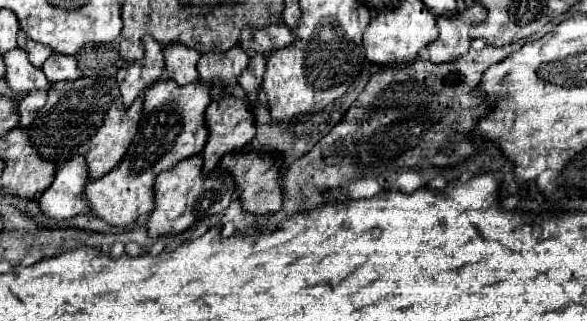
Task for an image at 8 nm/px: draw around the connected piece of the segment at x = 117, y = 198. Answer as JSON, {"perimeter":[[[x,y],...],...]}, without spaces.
{"perimeter":[[[159,80],[155,82],[155,86],[149,86],[145,90],[139,130],[123,160],[109,174],[99,180],[91,180],[85,186],[85,196],[91,214],[111,226],[129,226],[141,216],[151,214],[153,182],[157,174],[203,152],[203,146],[207,142],[205,108],[209,106],[209,102],[211,98],[203,82],[177,86],[171,80]]]}

